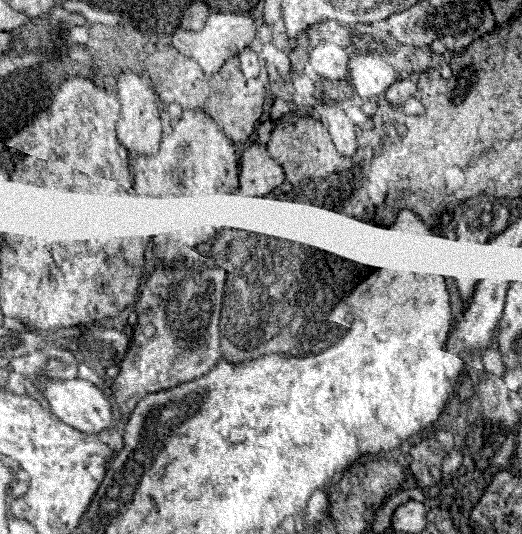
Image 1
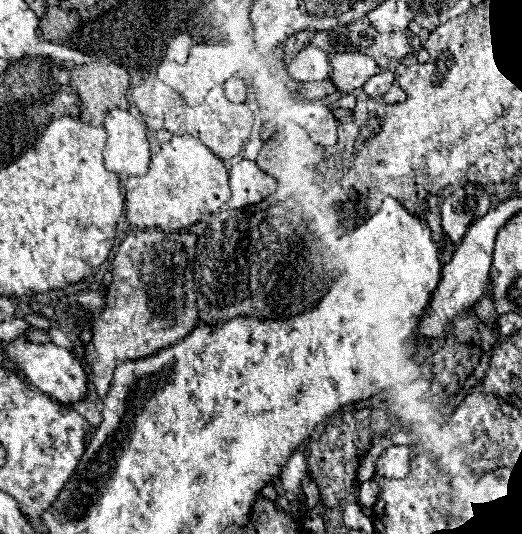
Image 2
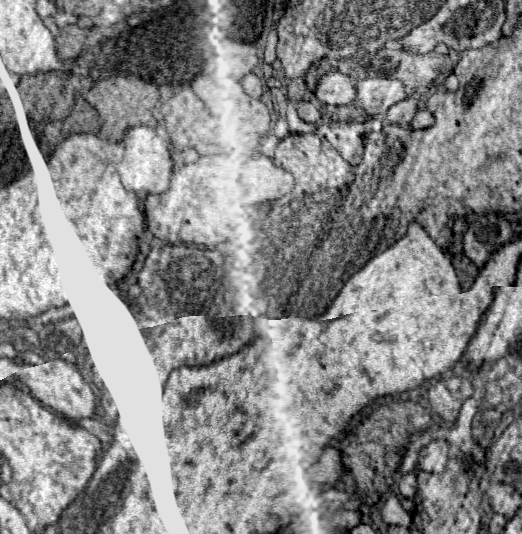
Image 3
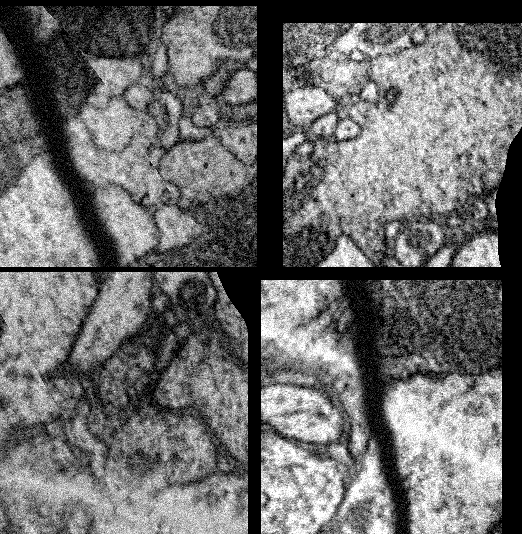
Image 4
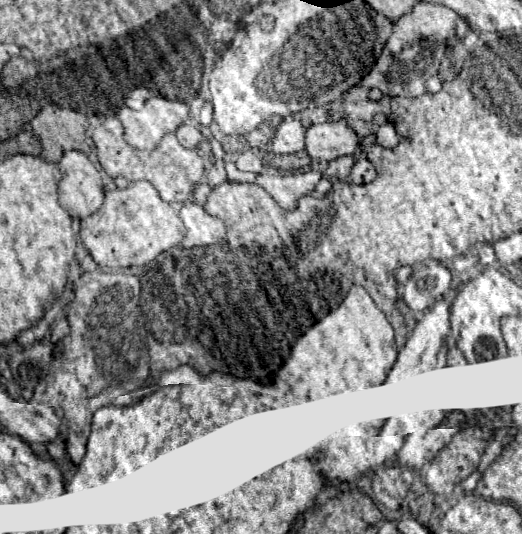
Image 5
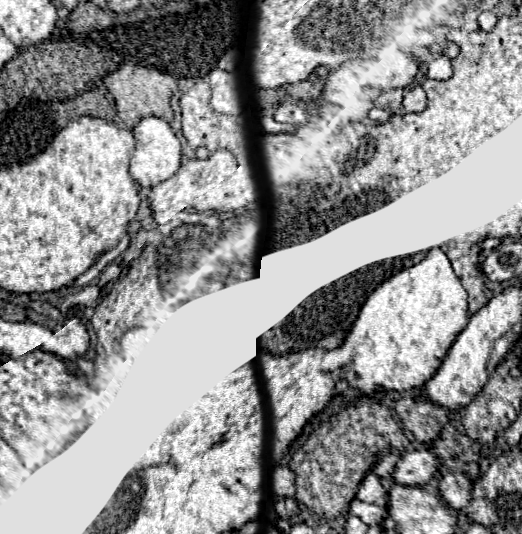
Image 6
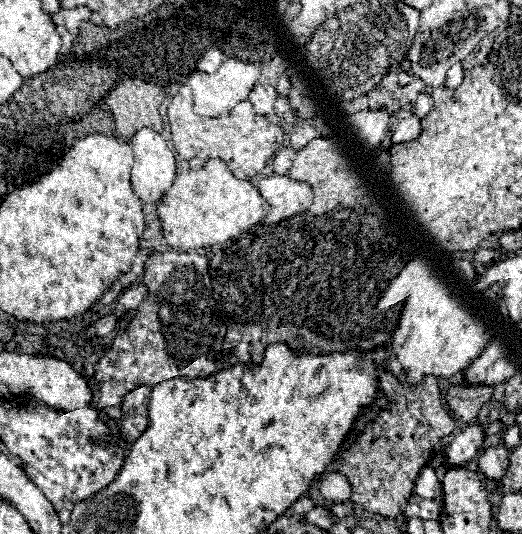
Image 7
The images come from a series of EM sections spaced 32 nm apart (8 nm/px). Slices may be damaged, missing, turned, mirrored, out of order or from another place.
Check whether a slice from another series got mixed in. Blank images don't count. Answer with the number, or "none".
none

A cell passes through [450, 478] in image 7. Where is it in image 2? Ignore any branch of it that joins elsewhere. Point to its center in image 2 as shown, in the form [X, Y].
[412, 515]

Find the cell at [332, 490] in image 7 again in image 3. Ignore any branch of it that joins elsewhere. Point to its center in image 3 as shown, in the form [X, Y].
[328, 471]

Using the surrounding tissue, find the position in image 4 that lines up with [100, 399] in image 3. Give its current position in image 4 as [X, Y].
[352, 424]

